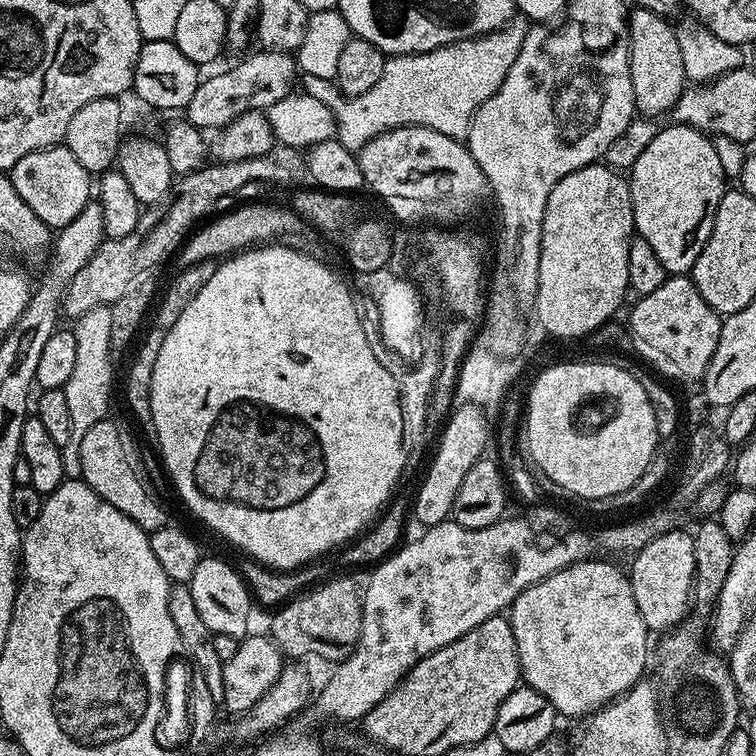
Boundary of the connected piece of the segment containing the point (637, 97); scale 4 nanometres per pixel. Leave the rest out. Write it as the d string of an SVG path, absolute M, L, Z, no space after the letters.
M633 7L628 14L628 57L630 58L630 82L634 86L634 102L636 112L644 118L660 118L660 115L671 113L672 107L686 87L686 77L683 70L682 49L679 46L677 29L667 24L663 15L650 9Z

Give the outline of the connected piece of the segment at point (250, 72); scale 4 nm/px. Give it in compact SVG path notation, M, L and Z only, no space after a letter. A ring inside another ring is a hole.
M258 50L258 53L242 59L234 66L210 78L205 77L184 110L185 117L201 130L219 130L243 113L267 111L270 106L291 95L296 76L298 78L296 59L289 51Z

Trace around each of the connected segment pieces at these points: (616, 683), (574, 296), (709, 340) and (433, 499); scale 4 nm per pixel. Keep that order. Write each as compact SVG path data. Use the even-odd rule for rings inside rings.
M600 559L577 560L570 567L550 574L542 582L530 585L526 590L522 590L522 594L516 596L516 601L510 605L510 611L506 616L514 630L514 642L516 643L516 653L518 654L523 683L527 687L538 690L538 694L542 694L542 698L546 698L552 703L561 717L580 716L579 718L584 718L595 712L596 709L603 708L605 704L611 704L617 696L624 695L635 684L640 683L645 675L644 667L648 664L648 639L650 639L650 633L646 622L642 622L642 614L638 614L638 602L634 602L632 581L626 575L625 569L623 572L622 569L615 568L614 565L607 564L606 561Z
M607 163L587 164L584 168L566 174L566 178L562 178L558 182L558 186L554 186L554 190L550 194L550 202L546 202L546 214L542 222L542 258L538 262L538 290L534 297L534 305L536 304L534 320L545 326L549 337L561 336L564 340L572 340L575 336L591 337L592 332L598 326L607 324L609 320L617 315L616 311L619 310L624 295L629 295L626 258L630 258L630 242L636 232L636 223L634 222L634 210L632 209L632 185L625 177L623 180L620 176L623 175L617 169L609 168Z
M669 275L658 290L639 297L635 302L630 336L650 355L657 356L655 371L665 372L676 380L703 381L710 358L714 358L714 346L718 346L722 317L708 305L702 294L698 294L691 275Z
M465 403L457 407L443 425L439 433L440 445L432 456L432 465L429 466L428 473L416 492L416 504L414 500L414 516L416 512L424 528L433 528L451 517L454 498L458 494L458 486L462 486L462 478L466 478L466 470L470 470L474 462L481 460L485 455L484 447L490 444L487 418L489 417L480 408Z

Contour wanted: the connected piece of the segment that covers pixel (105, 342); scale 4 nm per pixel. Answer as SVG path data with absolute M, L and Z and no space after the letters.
M105 306L86 310L74 322L74 331L78 338L78 351L74 371L70 373L70 382L66 382L63 388L66 394L66 402L70 409L70 442L62 449L62 462L64 463L64 475L68 478L79 477L82 470L82 434L94 426L94 422L105 419L109 415L108 403L112 400L112 343L110 342L110 330L112 329L112 309Z

